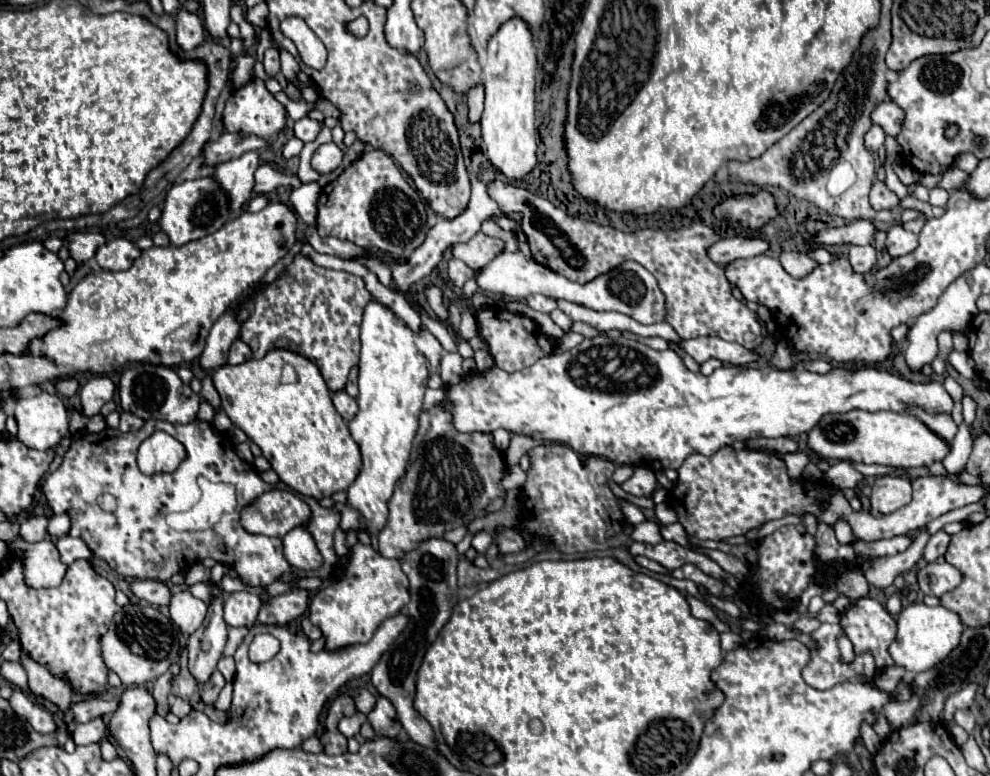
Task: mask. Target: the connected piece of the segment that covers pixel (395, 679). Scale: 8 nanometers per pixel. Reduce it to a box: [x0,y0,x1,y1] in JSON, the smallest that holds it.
[372,539,458,751]

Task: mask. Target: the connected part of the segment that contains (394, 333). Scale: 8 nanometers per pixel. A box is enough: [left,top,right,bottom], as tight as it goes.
[346,301,442,533]

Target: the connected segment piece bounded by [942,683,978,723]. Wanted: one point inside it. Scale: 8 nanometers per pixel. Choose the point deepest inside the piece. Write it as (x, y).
(963, 698)

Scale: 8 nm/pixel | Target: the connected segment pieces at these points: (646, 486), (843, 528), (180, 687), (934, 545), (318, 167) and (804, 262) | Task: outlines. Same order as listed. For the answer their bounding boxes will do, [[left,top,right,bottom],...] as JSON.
[[620,467,656,497],[834,521,854,545],[172,659,200,707],[924,531,950,563],[312,143,342,175],[780,253,818,277]]

